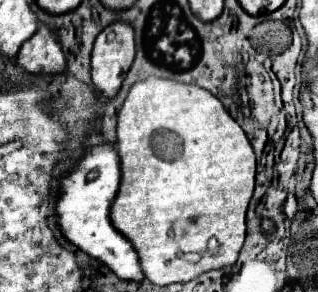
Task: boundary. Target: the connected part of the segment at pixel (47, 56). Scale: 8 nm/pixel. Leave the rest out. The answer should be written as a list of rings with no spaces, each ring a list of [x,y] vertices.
[[[39,26],[39,30],[21,46],[17,66],[29,74],[59,74],[65,70],[63,50],[55,40],[55,34],[47,32],[47,26]]]

